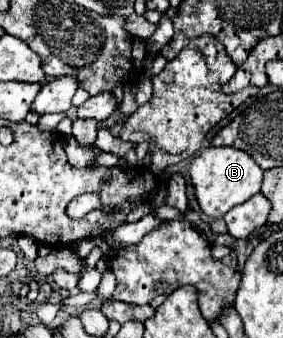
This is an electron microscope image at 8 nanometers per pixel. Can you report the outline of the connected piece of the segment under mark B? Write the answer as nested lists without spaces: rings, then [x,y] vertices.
[[[207,147],[191,163],[191,183],[201,211],[211,219],[221,219],[231,207],[261,193],[263,169],[253,161],[251,155],[235,147]]]

